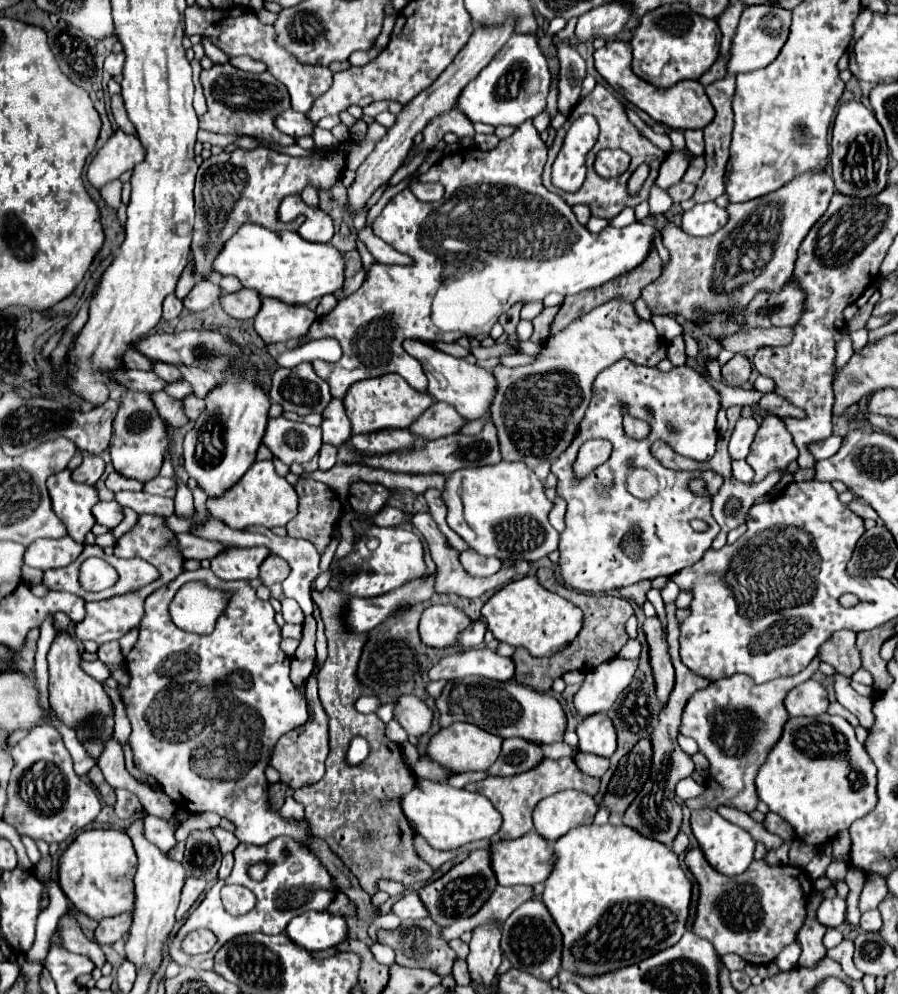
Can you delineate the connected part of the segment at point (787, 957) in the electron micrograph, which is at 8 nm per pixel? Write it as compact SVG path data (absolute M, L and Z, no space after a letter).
M792 942L790 946L786 946L778 958L774 960L778 964L780 970L792 970L796 964L798 964L798 956L800 956L800 944L798 942Z

